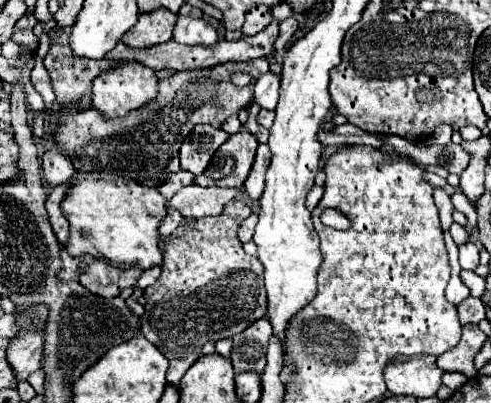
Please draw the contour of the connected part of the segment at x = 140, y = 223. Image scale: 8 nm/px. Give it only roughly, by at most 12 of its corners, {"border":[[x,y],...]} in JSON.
{"border":[[111,173],[75,175],[61,209],[73,257],[161,263],[167,199]]}

